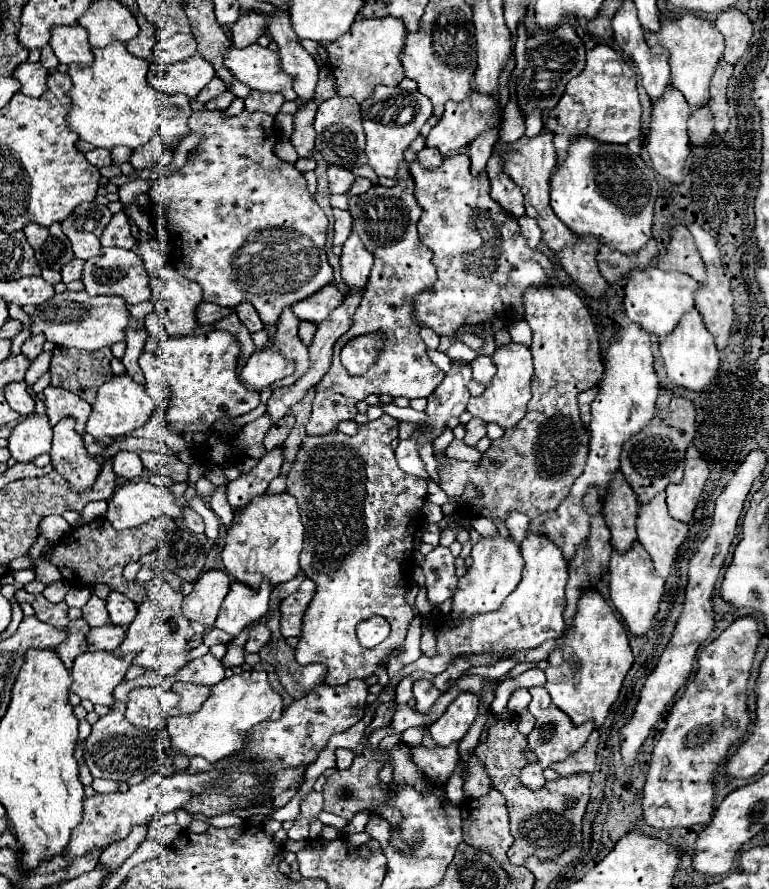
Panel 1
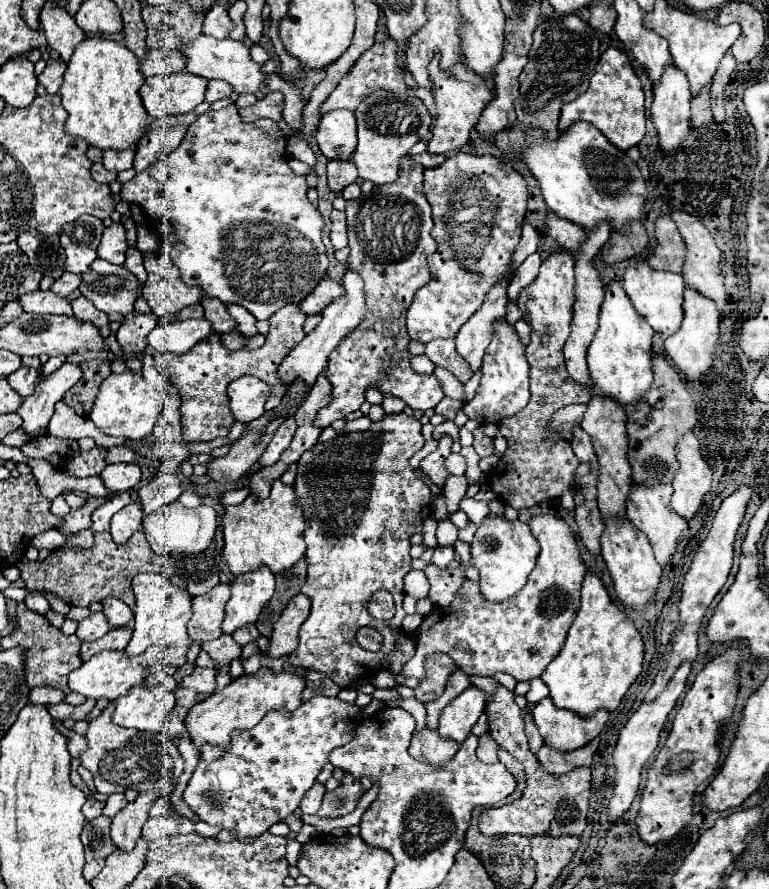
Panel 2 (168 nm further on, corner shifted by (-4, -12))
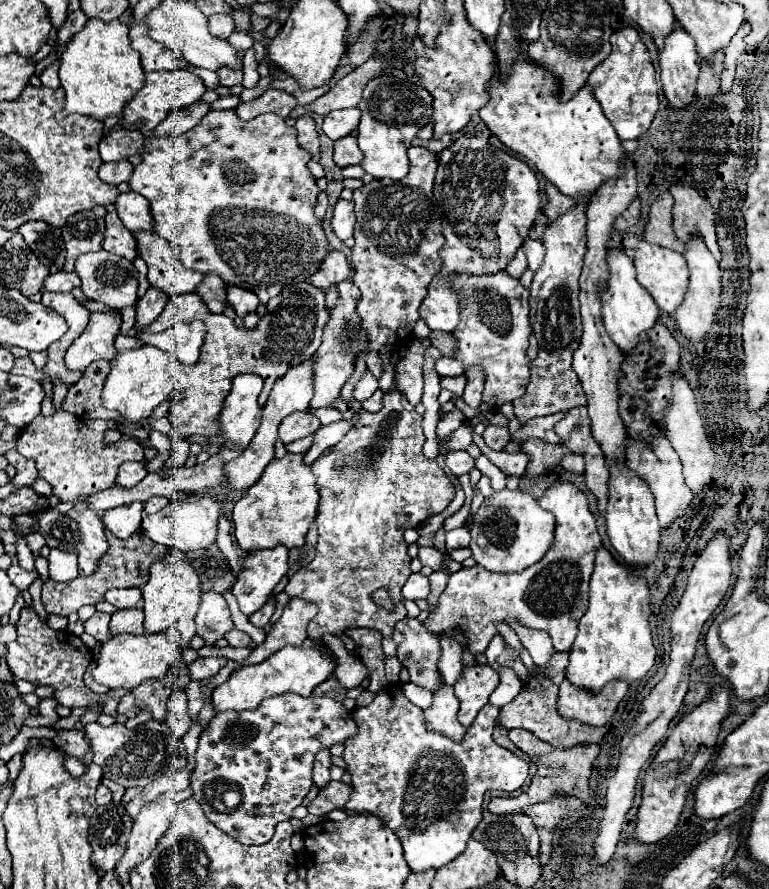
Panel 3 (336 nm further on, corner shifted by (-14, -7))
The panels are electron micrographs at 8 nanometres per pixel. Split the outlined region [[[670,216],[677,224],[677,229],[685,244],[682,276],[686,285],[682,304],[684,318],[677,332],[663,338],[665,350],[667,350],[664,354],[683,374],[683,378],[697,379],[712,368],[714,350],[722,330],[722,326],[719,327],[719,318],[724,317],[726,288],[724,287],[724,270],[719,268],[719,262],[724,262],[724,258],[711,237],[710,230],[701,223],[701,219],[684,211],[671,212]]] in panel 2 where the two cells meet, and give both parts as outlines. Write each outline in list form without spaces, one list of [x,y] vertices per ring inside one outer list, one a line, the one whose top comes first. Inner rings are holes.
[[[676,211],[671,212],[670,216],[677,224],[677,229],[679,229],[685,244],[685,259],[682,268],[684,282],[690,288],[697,289],[702,295],[714,300],[714,304],[718,306],[718,311],[723,312],[726,305],[726,288],[724,287],[724,270],[719,268],[719,262],[724,262],[724,258],[711,237],[710,230],[701,223],[701,219],[691,215],[690,212]]]
[[[685,285],[682,304],[684,318],[681,327],[673,335],[663,338],[665,341],[664,352],[671,364],[683,374],[685,379],[697,379],[712,368],[714,350],[720,337],[722,326],[719,327],[719,318],[724,317],[723,312],[718,311],[714,300],[702,295],[697,289]]]

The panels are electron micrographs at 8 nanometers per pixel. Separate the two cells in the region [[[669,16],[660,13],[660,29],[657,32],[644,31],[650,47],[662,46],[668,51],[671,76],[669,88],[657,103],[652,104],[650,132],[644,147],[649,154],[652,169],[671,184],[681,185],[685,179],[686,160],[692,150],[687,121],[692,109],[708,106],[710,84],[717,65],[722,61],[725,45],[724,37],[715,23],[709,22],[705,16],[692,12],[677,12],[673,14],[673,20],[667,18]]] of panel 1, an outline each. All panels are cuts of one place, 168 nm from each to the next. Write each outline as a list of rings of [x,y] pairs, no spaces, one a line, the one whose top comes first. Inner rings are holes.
[[[677,12],[673,14],[673,20],[667,18],[669,16],[671,15],[660,13],[660,29],[654,33],[644,31],[645,39],[650,47],[662,46],[668,51],[671,85],[681,92],[690,109],[704,108],[708,106],[710,84],[715,70],[722,61],[724,37],[715,27],[715,23],[709,22],[701,14]]]
[[[672,85],[661,95],[658,102],[652,104],[653,110],[645,149],[651,160],[651,167],[658,175],[665,177],[673,185],[681,185],[685,179],[686,160],[691,153],[690,137],[687,121],[692,109],[687,105],[687,100]]]

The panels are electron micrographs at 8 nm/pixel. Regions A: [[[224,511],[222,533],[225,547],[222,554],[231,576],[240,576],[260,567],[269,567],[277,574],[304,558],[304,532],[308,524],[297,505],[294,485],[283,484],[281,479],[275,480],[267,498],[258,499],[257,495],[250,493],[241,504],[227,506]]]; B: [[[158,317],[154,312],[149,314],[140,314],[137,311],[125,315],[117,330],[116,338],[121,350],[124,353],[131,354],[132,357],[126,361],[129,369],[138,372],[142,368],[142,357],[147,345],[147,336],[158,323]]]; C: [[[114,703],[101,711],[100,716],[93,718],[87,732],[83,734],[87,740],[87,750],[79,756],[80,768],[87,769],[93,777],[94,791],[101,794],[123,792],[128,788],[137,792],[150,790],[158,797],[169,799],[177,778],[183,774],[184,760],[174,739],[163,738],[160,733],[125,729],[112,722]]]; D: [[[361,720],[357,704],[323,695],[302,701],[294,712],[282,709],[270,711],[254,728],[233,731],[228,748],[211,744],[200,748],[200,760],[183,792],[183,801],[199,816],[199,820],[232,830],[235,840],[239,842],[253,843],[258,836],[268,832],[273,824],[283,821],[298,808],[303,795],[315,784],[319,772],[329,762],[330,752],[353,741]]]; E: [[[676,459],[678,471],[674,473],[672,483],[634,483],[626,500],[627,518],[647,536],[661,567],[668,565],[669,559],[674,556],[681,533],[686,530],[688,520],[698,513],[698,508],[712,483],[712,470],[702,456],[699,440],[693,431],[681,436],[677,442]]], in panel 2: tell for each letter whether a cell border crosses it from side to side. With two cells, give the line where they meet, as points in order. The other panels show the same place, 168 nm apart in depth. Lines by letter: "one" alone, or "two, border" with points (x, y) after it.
A: one
B: one
C: one
D: one
E: two, border (672, 483), (673, 491), (669, 500), (670, 505), (687, 521)

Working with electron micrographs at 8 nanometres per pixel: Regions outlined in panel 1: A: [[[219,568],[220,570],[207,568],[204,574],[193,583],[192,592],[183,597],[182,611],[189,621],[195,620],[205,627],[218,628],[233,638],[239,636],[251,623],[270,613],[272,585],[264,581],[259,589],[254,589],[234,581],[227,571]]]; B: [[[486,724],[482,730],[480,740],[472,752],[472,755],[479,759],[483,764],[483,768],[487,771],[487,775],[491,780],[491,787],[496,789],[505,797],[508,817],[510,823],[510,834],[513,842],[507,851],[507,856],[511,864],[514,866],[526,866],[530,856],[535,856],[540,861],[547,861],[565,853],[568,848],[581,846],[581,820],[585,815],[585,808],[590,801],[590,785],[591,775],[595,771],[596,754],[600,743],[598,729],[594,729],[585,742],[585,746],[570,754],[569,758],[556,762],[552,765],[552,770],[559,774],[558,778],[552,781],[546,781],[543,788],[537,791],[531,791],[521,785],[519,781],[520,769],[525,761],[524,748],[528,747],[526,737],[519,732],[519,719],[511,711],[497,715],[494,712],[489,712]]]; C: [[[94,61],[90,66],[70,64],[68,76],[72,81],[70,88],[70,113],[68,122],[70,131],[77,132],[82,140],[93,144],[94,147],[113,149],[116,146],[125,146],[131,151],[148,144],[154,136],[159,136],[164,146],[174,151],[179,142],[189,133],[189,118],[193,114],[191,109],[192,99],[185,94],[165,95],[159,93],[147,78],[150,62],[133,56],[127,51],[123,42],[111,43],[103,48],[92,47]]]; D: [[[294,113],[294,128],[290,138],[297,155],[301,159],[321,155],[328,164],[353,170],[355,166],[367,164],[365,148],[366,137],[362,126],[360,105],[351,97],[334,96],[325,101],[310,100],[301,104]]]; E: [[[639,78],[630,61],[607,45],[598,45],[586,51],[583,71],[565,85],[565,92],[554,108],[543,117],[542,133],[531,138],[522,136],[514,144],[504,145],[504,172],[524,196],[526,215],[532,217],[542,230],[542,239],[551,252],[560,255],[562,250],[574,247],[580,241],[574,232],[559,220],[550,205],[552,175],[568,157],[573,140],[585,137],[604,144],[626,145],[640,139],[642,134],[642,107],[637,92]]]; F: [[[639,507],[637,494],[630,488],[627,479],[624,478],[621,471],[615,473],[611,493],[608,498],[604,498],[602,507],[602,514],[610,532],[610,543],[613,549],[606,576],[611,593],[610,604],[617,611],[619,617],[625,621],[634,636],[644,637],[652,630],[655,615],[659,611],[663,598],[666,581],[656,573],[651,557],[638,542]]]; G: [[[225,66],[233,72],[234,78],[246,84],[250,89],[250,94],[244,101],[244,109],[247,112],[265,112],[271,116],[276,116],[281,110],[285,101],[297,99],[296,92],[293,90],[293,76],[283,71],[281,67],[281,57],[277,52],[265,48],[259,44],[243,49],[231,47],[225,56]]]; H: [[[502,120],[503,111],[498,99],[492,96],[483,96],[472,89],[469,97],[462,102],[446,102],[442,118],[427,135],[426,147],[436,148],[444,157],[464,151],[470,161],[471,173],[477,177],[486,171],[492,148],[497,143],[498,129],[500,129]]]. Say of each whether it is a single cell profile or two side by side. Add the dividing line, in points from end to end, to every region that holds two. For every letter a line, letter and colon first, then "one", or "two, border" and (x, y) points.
A: two, border (233, 580), (220, 604), (213, 623), (214, 626)
B: two, border (590, 775), (587, 772), (578, 772), (568, 776), (559, 776)
C: one
D: two, border (319, 101), (313, 118), (313, 128), (315, 131), (313, 151), (315, 153)
E: two, border (542, 133), (550, 132), (553, 135), (553, 146), (558, 166)
F: two, border (637, 540), (626, 552), (613, 550)
G: two, border (251, 90), (275, 91), (280, 93), (286, 100)
H: two, border (497, 129), (484, 131), (463, 150)

